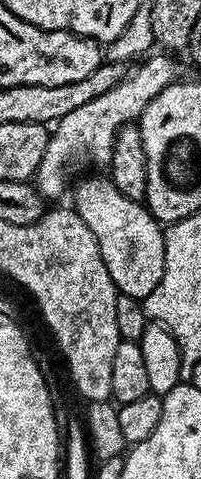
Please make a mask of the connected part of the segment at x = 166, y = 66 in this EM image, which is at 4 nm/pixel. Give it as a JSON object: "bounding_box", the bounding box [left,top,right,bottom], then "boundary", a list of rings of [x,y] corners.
{"bounding_box":[33,55,181,202],"boundary":[[[148,55],[142,62],[136,63],[136,68],[132,67],[123,80],[117,82],[117,86],[113,86],[113,90],[109,90],[106,94],[93,98],[93,102],[85,102],[85,106],[73,110],[73,114],[65,114],[65,118],[55,121],[47,137],[45,158],[41,158],[41,166],[35,171],[33,177],[35,188],[43,196],[44,201],[55,202],[51,200],[57,199],[66,190],[71,176],[76,175],[75,177],[78,177],[80,175],[78,172],[82,168],[87,168],[90,164],[110,165],[111,155],[113,154],[113,142],[120,130],[127,124],[136,123],[139,115],[145,110],[145,106],[149,106],[149,102],[153,102],[153,98],[157,98],[157,94],[161,94],[161,90],[165,90],[170,84],[180,79],[181,72],[179,72],[178,66],[171,61],[174,59],[170,55],[153,55]]]}

